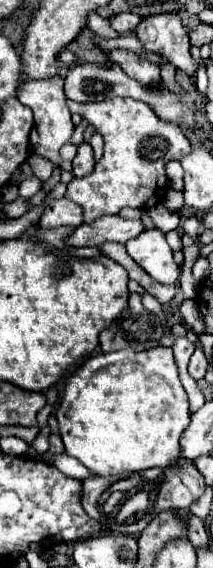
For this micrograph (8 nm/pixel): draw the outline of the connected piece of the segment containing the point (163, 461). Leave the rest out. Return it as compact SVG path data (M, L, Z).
M157 346L145 352L119 350L87 358L65 382L59 408L55 412L65 454L77 458L97 476L113 476L123 470L139 472L153 466L167 468L179 460L179 438L189 426L189 400L181 386L173 350Z

